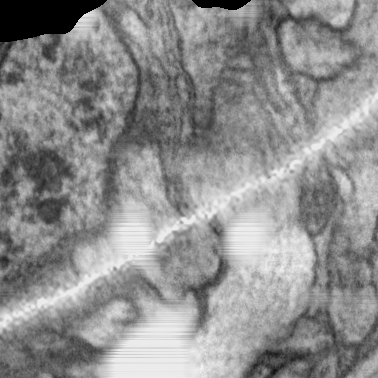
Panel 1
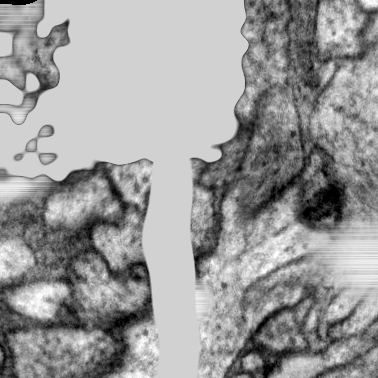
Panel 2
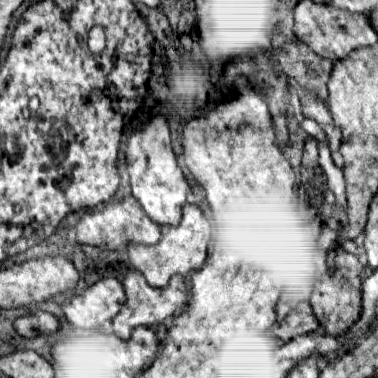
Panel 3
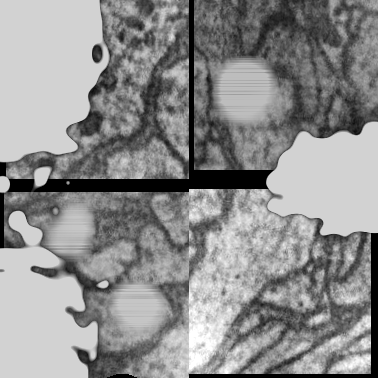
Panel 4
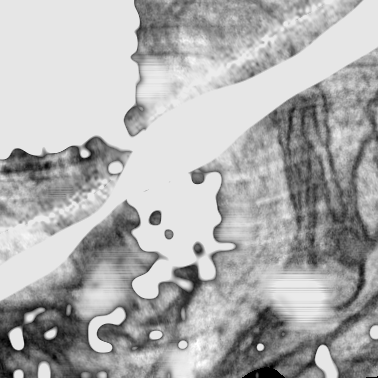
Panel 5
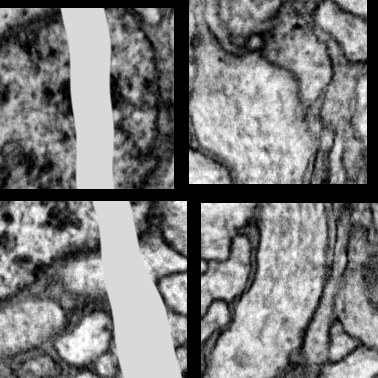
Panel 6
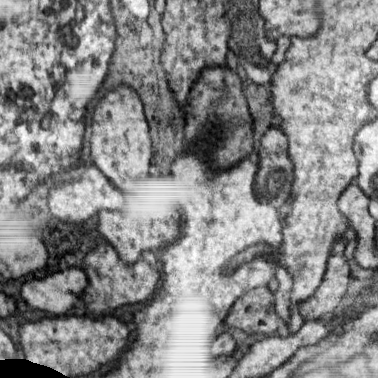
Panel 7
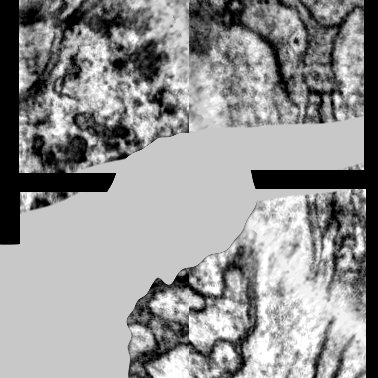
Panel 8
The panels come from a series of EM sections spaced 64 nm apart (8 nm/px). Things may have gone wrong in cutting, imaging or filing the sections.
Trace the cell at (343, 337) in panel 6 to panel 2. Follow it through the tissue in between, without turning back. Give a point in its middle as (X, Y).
(281, 333)

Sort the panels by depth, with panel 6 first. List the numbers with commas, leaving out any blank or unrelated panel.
6, 8, 5, 3, 1, 4, 7, 2

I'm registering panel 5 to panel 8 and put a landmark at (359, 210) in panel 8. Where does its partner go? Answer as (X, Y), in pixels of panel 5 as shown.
(326, 148)

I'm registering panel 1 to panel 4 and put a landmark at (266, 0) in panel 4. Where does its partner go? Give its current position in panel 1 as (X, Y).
(213, 77)

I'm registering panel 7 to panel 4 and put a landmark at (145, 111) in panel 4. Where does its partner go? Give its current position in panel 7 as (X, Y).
(83, 152)

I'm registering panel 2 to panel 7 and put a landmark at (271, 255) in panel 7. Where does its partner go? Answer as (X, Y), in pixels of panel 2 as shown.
(315, 273)

